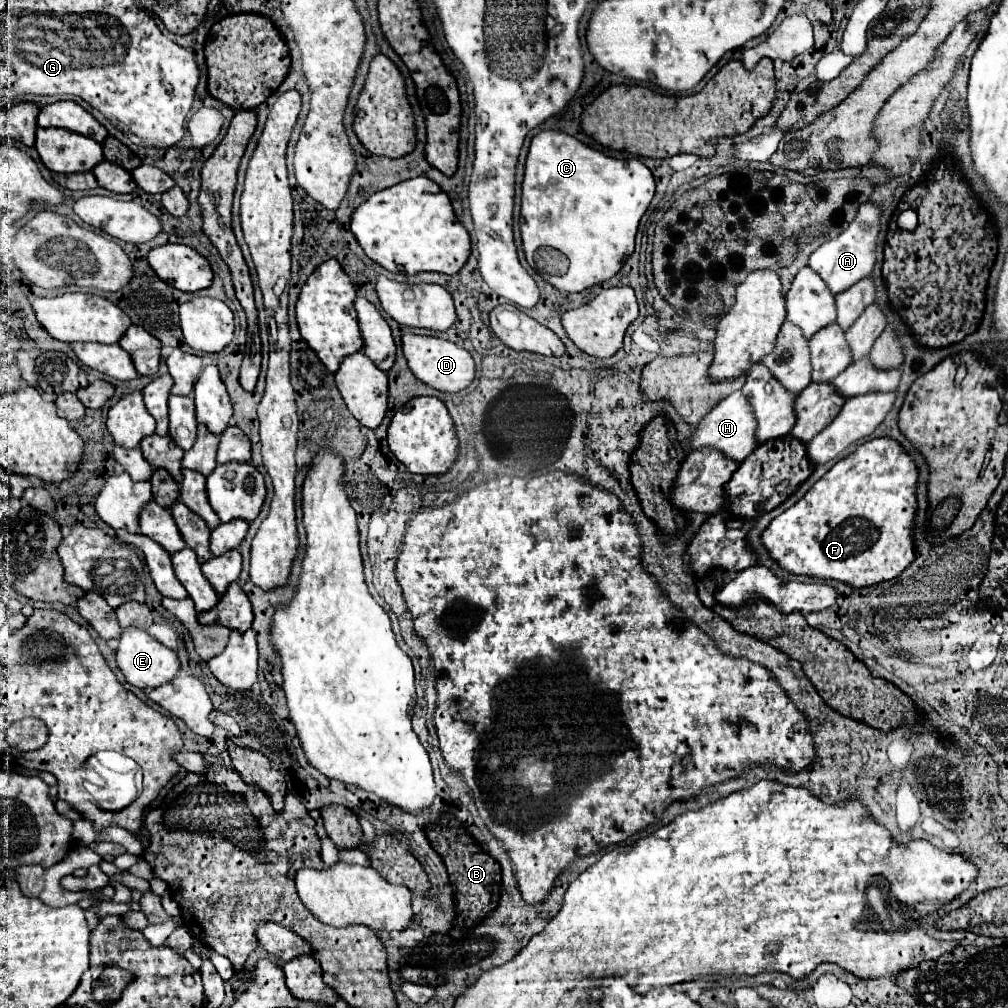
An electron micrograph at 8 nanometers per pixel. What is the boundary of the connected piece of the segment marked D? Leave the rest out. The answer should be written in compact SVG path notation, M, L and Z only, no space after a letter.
M405 334L401 342L411 372L431 388L437 388L441 392L459 392L471 384L475 376L475 362L465 348L449 340L441 340L435 336L419 336L419 334Z

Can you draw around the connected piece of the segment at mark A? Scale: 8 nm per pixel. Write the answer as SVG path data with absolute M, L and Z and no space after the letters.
M865 202L859 208L851 226L843 234L821 244L811 254L811 258L809 258L811 270L819 272L819 276L823 278L823 282L827 284L827 288L831 290L833 296L841 294L843 290L849 290L855 282L859 282L871 274L873 264L875 264L875 242L877 242L877 234L879 234L879 216L881 216L881 210L877 206L873 206L871 202Z

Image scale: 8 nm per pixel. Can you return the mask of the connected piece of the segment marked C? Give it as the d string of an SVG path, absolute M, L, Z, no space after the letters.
M539 132L529 146L521 188L519 230L529 266L565 292L583 292L613 278L633 254L639 220L653 194L653 174L639 160L605 156L565 132Z

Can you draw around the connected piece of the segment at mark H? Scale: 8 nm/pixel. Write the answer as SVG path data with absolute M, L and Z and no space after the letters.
M733 392L727 398L723 398L721 402L717 402L711 408L711 412L697 426L691 428L687 454L695 452L695 450L701 450L701 448L717 450L717 452L721 452L725 458L729 458L733 462L743 462L743 458L747 458L751 454L751 450L757 448L753 410L751 410L747 398L741 392Z

